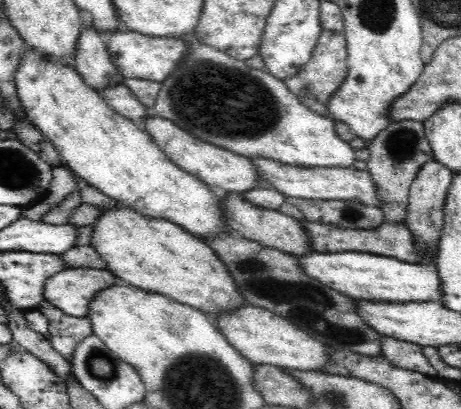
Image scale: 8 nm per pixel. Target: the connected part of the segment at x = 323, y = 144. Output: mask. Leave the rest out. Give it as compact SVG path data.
M184 34L180 38L188 45L186 56L172 76L161 82L151 114L171 120L178 128L204 143L218 145L248 159L263 157L303 168L349 168L357 162L355 150L336 134L332 117L309 109L289 91L283 80L268 72L250 68L245 61L202 44L193 34Z

